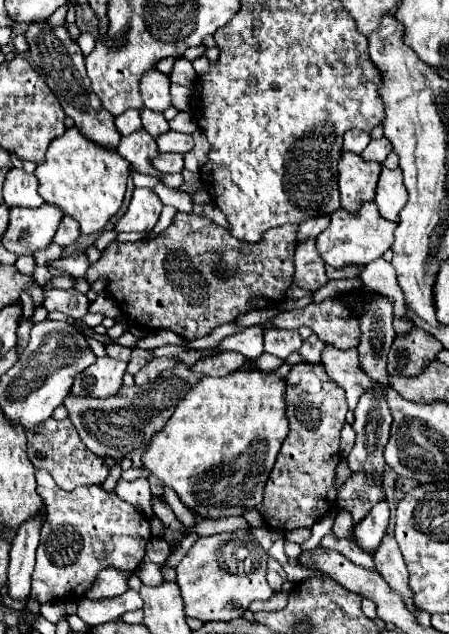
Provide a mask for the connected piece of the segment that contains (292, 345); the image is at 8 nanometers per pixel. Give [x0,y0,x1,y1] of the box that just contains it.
[264,327,304,359]

